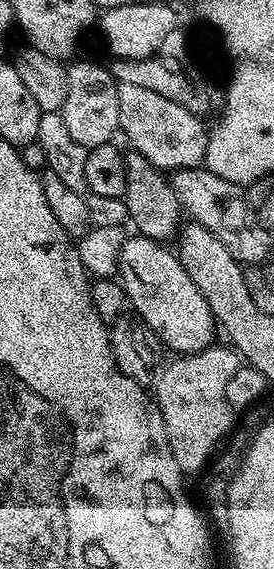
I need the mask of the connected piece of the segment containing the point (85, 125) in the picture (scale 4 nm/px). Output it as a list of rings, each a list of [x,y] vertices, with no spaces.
[[[74,60],[67,68],[67,100],[61,108],[61,124],[67,127],[71,139],[84,149],[94,149],[100,145],[110,144],[113,136],[118,136],[121,128],[121,100],[117,90],[117,81],[104,64],[97,61]]]

